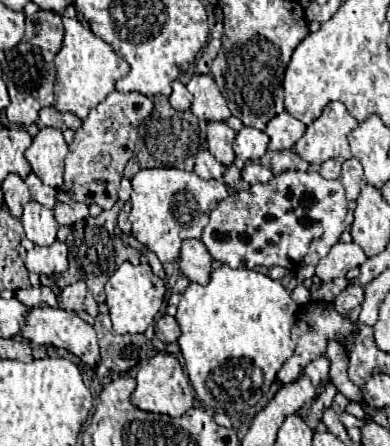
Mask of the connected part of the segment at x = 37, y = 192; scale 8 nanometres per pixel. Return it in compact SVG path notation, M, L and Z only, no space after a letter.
M29 174L25 182L27 182L29 188L31 188L33 200L37 200L39 204L43 204L45 208L53 208L53 206L55 206L57 200L55 200L55 190L53 190L53 188L45 186L43 182L39 182L39 180L35 178L35 174Z

